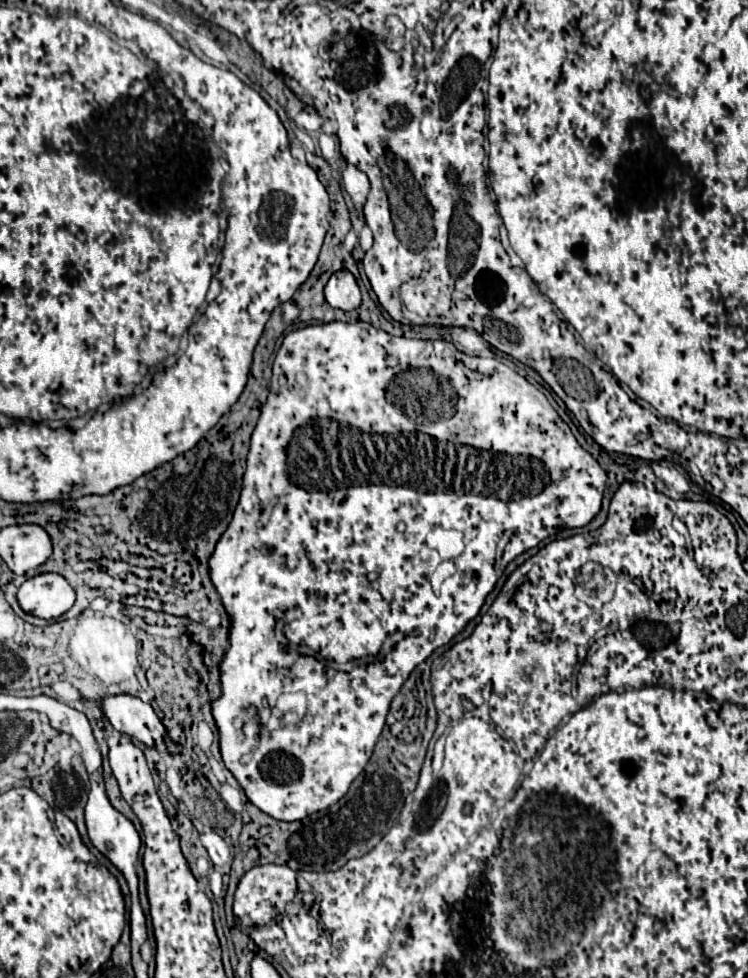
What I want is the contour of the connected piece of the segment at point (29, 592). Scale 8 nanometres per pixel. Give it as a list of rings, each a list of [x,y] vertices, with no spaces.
[[[45,572],[27,578],[19,588],[17,600],[25,612],[51,620],[73,606],[75,590],[61,574]]]

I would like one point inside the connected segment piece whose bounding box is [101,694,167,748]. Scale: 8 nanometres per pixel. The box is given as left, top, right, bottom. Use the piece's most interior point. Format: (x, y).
(128, 714)

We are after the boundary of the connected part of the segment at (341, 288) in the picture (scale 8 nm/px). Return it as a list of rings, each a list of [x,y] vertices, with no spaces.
[[[349,270],[335,272],[325,286],[325,300],[339,310],[355,310],[361,304],[361,290]]]

